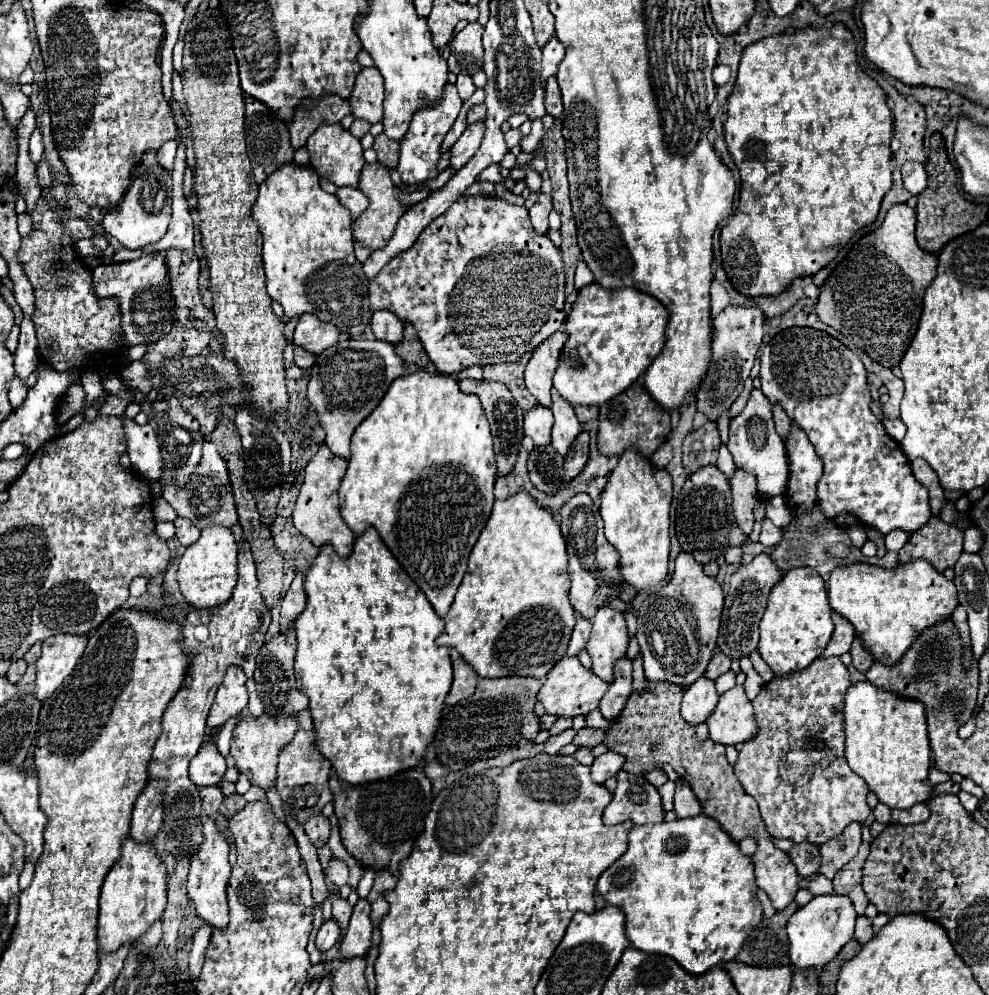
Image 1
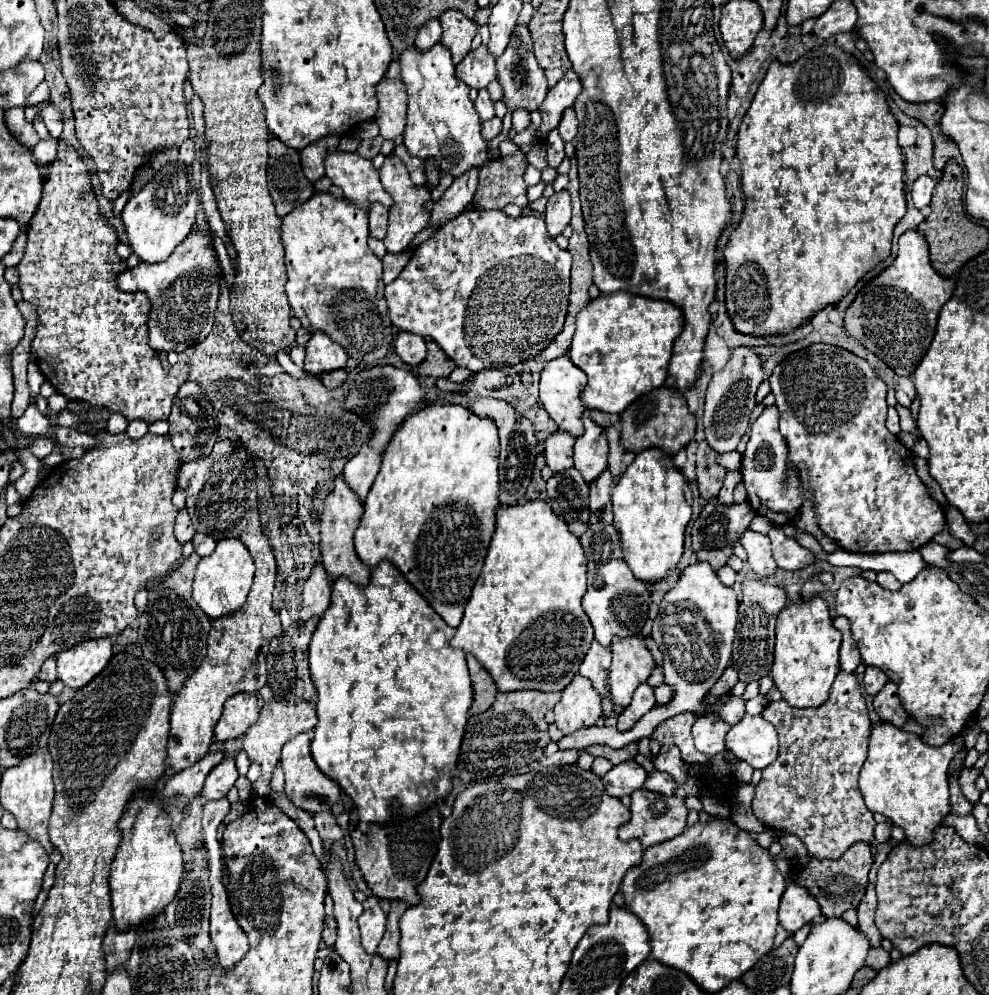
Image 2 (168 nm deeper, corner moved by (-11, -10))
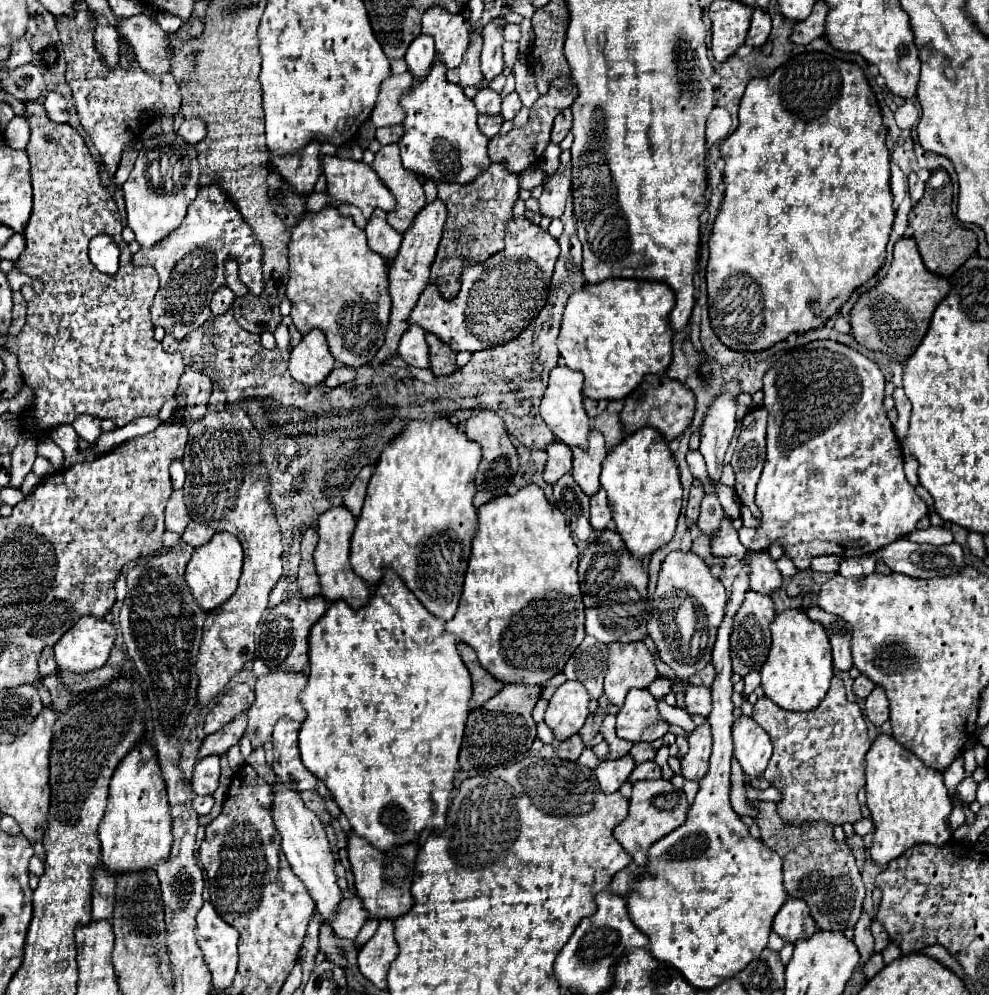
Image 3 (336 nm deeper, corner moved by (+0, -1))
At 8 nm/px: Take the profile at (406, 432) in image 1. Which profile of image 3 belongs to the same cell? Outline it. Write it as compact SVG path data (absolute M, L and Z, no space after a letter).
M439 417L435 421L409 421L401 437L385 447L369 481L363 513L357 519L351 539L353 571L365 579L369 587L373 587L379 585L383 569L393 569L413 591L413 595L429 609L429 613L443 621L453 619L471 555L471 541L477 533L473 479L479 461L481 447L475 441L469 441L449 419Z

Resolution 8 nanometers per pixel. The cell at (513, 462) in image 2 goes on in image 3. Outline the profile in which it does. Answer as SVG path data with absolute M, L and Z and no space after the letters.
M477 411L475 415L471 415L471 419L465 425L465 435L471 441L477 441L481 445L481 451L483 451L483 459L481 459L477 475L475 475L477 491L475 491L475 499L473 499L473 505L481 507L483 503L507 493L507 487L519 469L519 463L517 463L519 457L517 457L517 451L515 451L509 435L505 431L503 419L493 411Z

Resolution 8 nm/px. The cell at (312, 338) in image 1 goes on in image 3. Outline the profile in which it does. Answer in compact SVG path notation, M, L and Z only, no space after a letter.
M319 329L307 333L303 341L295 349L291 349L287 365L295 381L307 387L319 387L335 367L335 359L329 353L325 335Z

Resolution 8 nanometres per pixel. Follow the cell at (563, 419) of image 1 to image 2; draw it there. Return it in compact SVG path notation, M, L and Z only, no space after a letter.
M582 418L584 434L574 444L574 468L590 484L608 466L608 442L604 428L590 418Z

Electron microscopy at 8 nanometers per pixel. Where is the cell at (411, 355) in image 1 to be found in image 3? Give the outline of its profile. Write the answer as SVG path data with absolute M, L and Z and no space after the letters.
M427 335L427 343L429 343L429 355L431 355L431 371L435 377L445 377L457 371L457 363L455 363L455 351L449 349L449 345L445 345L437 335Z

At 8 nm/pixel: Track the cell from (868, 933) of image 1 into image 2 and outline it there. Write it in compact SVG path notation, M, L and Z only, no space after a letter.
M870 946L868 958L866 958L866 966L874 968L874 970L880 970L880 968L884 968L888 962L890 962L890 956L888 956L888 952L886 952L882 946L876 946L876 948Z

